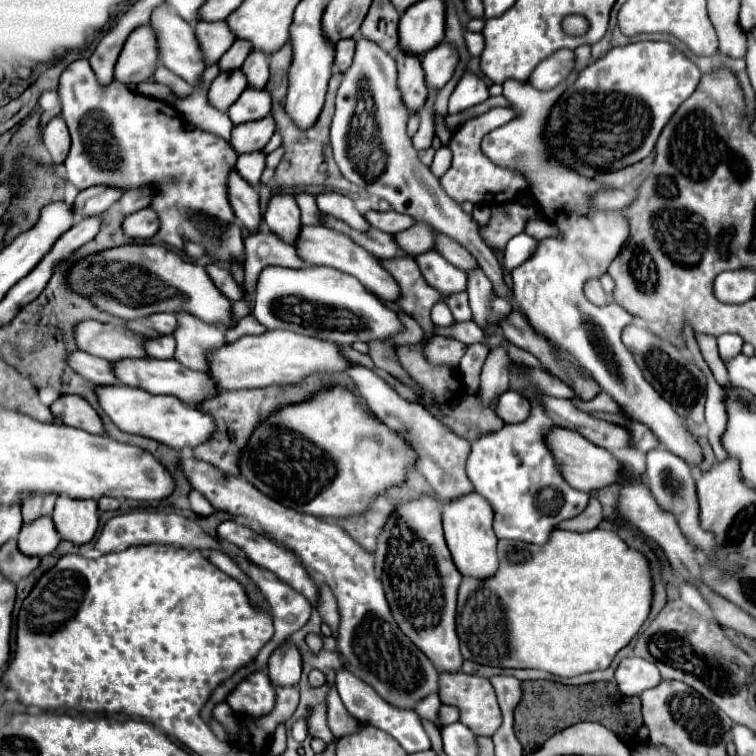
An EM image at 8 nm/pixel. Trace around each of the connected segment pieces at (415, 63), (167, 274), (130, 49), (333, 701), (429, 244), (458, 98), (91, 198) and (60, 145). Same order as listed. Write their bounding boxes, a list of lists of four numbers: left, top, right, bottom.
[[395,49,429,111],[67,245,235,325],[115,25,159,83],[327,685,361,737],[395,223,435,257],[449,71,489,113],[75,185,123,217],[43,117,71,165]]

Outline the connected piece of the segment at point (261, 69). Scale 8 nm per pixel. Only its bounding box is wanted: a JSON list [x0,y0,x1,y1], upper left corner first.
[241,51,269,87]

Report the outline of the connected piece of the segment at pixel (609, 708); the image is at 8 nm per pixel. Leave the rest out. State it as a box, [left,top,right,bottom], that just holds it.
[515,683,643,755]

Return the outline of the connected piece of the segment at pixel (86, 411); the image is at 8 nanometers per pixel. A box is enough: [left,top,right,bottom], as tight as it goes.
[51,395,105,435]

